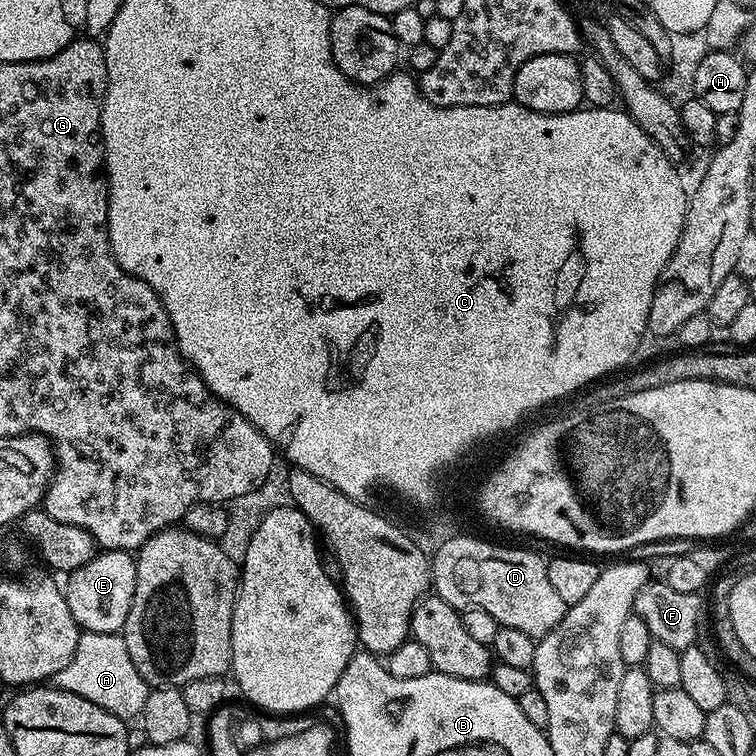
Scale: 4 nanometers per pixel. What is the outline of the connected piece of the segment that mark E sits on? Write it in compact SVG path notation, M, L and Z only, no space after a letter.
M100 550L86 566L74 570L67 577L68 584L63 585L64 597L70 606L70 614L74 614L74 622L86 632L98 634L119 633L126 622L126 614L130 614L130 606L134 598L134 586L136 585L136 561L131 552L113 552Z

